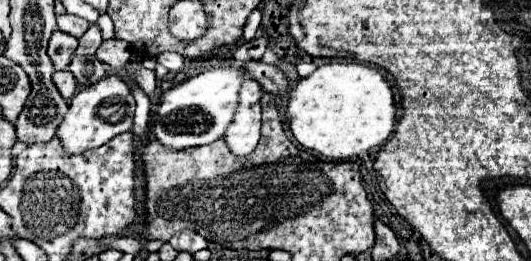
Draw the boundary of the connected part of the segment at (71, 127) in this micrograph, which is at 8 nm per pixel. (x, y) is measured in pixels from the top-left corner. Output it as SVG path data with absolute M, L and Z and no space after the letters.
M111 75L91 87L85 87L71 99L71 107L63 117L55 137L61 141L67 155L79 155L85 153L87 149L105 145L119 133L131 131L133 115L135 115L135 99L131 95L131 87L121 77Z

